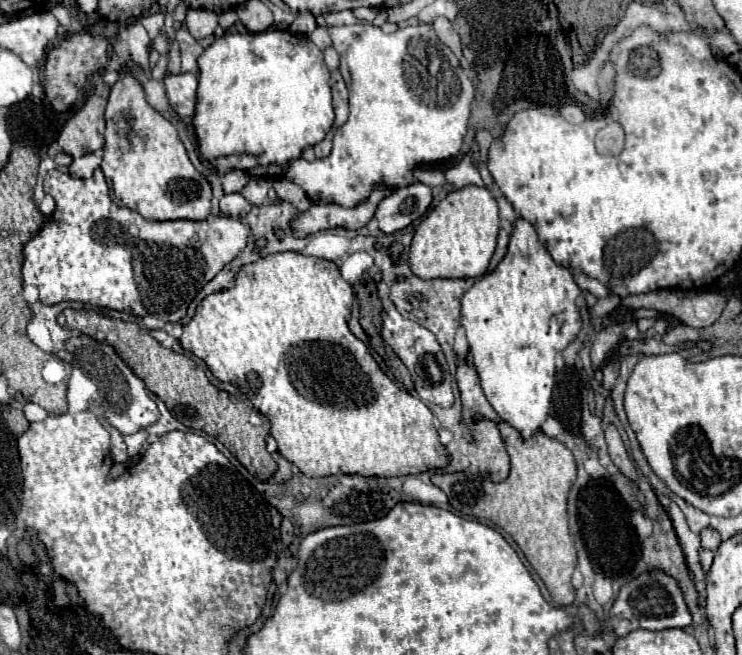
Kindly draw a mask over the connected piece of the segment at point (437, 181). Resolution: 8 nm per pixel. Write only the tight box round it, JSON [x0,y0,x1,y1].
[415,169,447,188]

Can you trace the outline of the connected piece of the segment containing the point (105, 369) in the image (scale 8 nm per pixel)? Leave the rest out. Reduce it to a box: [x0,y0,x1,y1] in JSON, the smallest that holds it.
[67,335,159,435]

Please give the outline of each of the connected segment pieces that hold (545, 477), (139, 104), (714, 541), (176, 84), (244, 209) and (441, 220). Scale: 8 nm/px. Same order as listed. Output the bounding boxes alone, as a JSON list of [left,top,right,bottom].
[[431,365,577,607],[101,61,211,221],[699,529,721,551],[163,73,197,117],[219,193,251,219],[409,185,499,279]]

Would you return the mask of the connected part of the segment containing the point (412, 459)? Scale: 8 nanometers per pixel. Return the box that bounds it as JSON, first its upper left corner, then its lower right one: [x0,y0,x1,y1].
[179,251,449,477]

